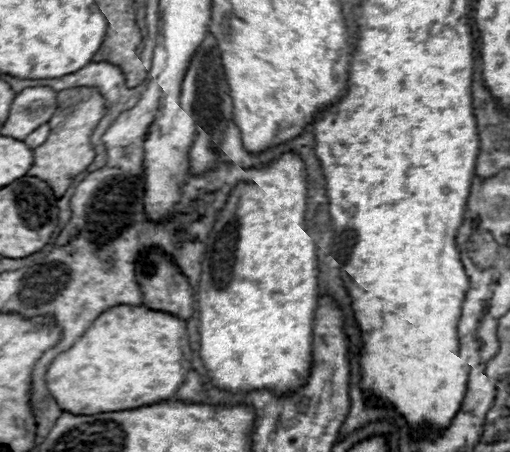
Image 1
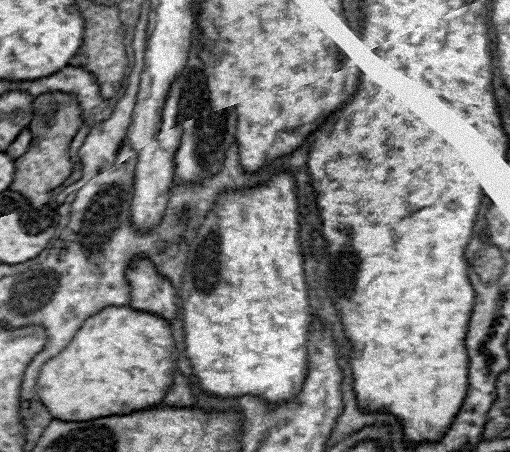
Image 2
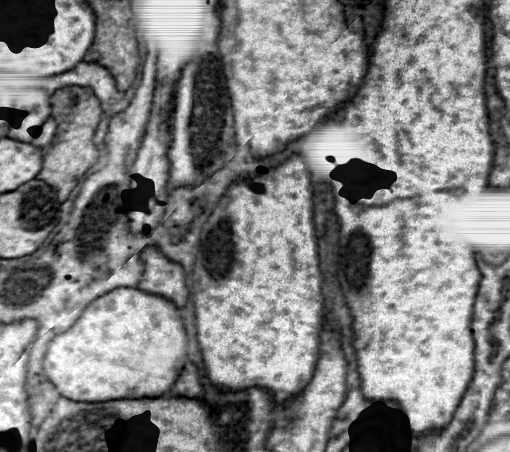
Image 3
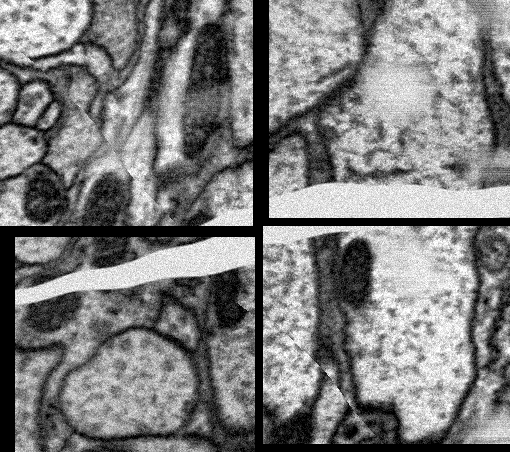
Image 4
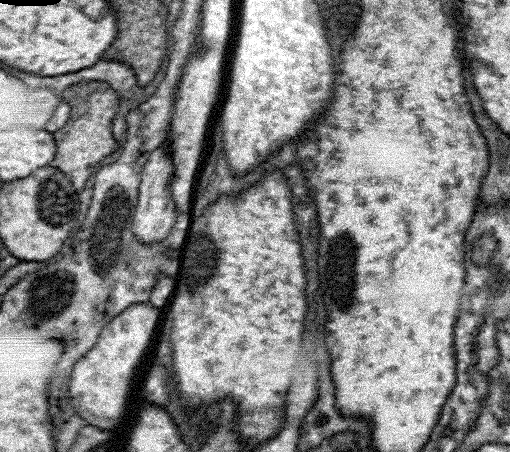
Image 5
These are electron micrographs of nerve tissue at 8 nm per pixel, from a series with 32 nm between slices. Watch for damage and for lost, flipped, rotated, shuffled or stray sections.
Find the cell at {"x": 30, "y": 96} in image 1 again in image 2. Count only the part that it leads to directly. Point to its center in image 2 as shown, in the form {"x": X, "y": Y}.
{"x": 12, "y": 115}

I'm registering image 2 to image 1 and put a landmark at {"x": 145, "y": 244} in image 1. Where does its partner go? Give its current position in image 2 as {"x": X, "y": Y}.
{"x": 132, "y": 244}

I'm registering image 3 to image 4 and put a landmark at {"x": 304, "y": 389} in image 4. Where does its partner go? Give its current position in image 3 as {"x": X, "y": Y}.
{"x": 299, "y": 374}

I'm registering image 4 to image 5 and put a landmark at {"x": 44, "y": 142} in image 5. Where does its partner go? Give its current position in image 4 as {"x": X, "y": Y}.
{"x": 37, "y": 141}

